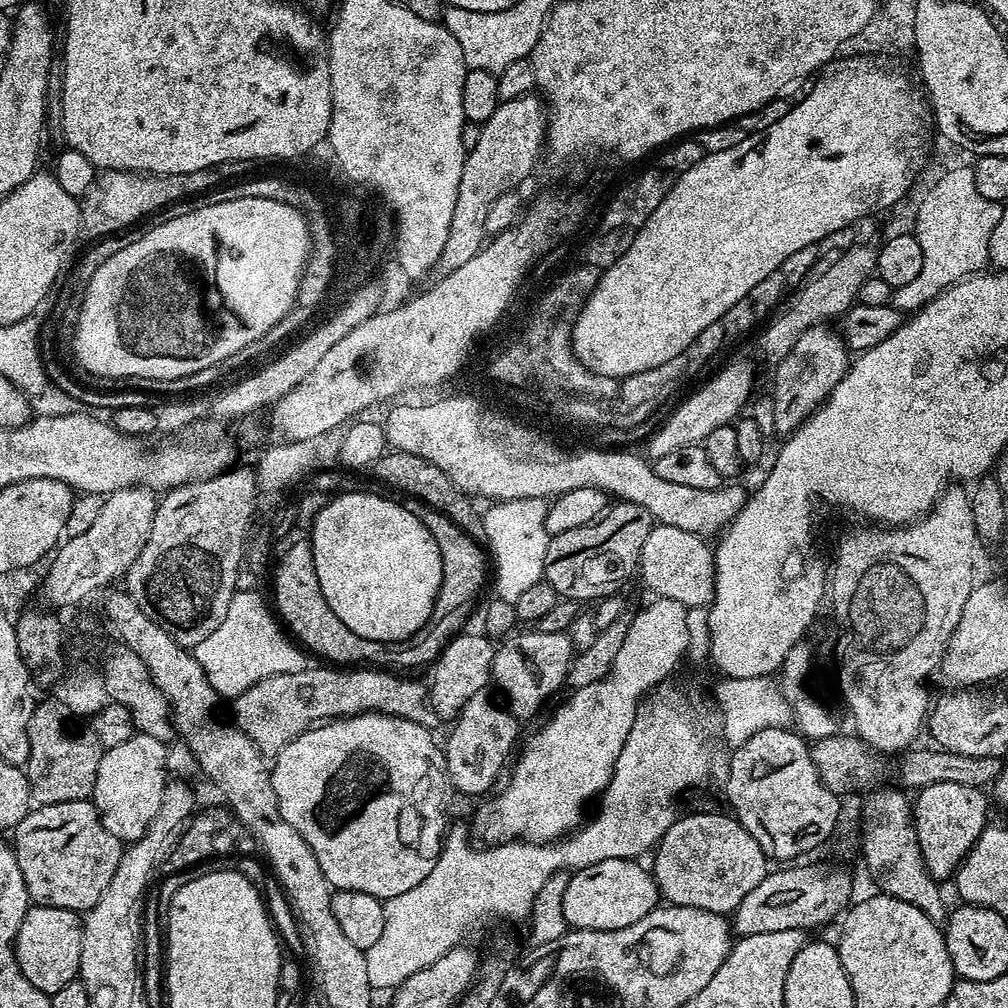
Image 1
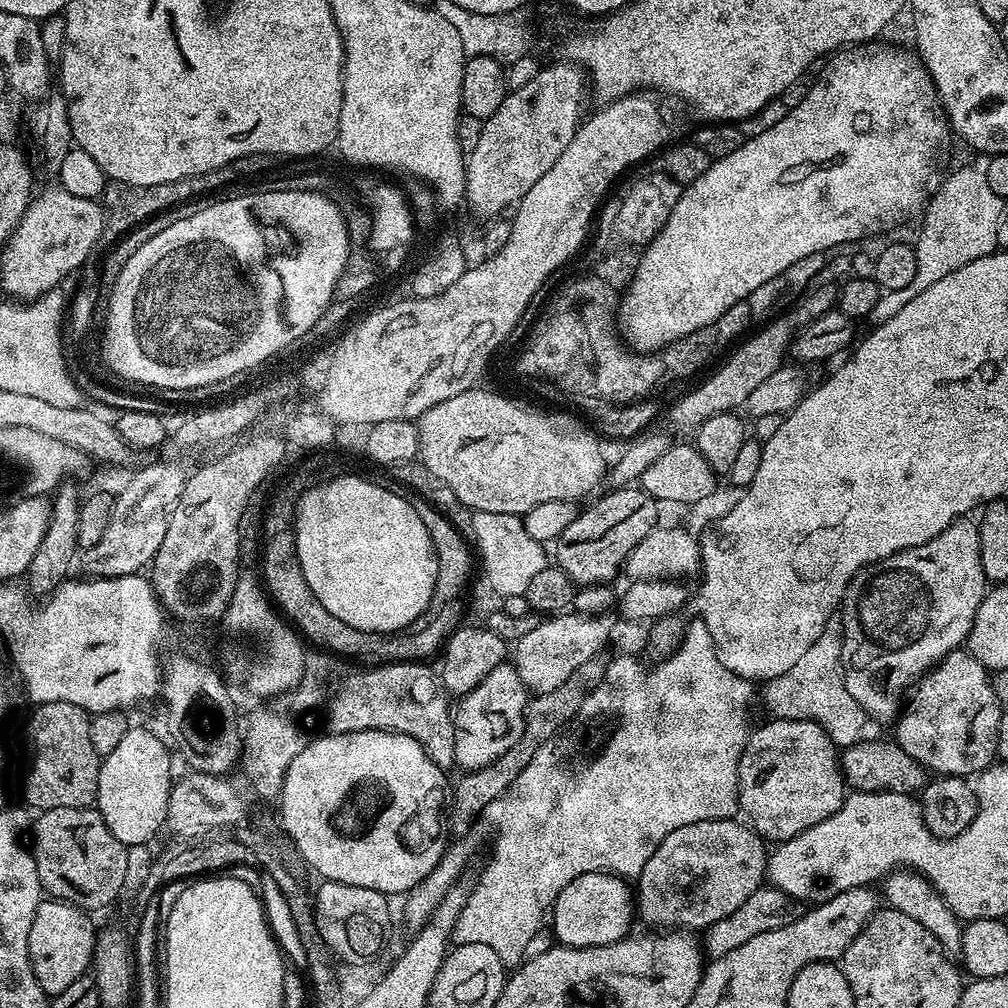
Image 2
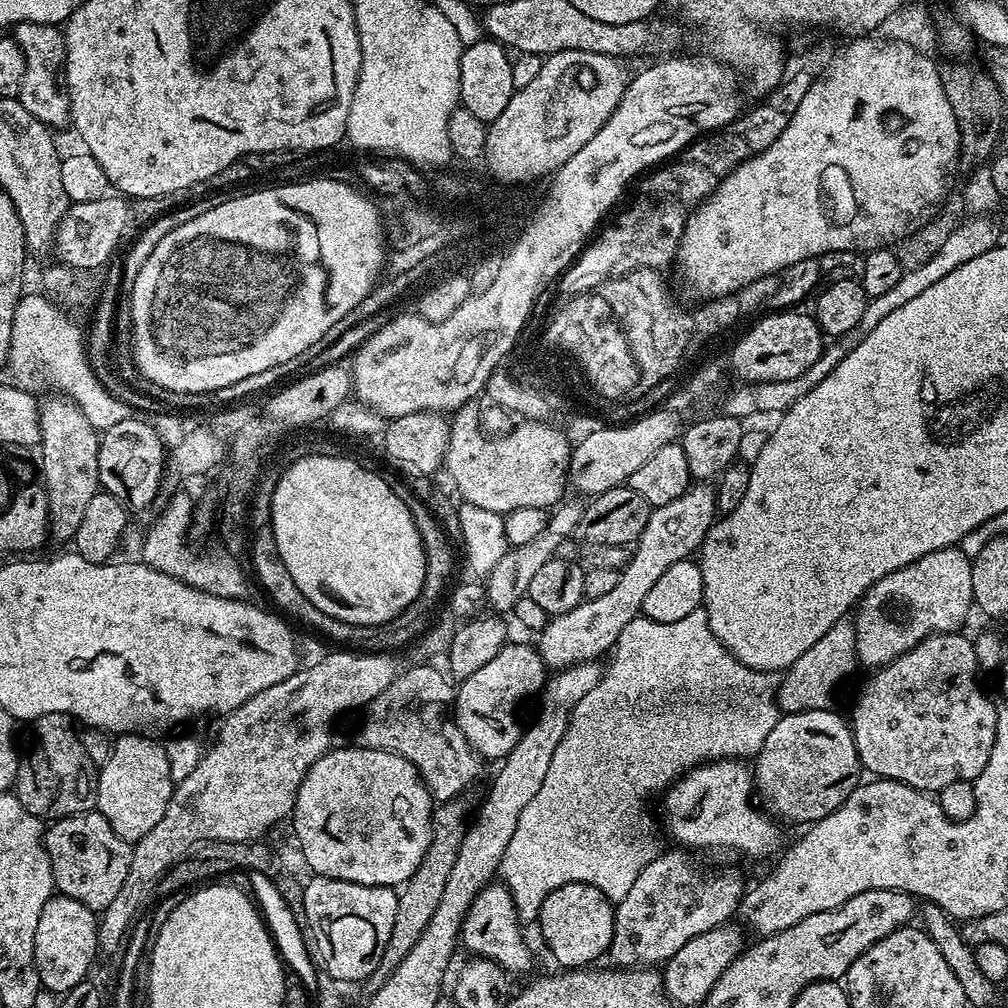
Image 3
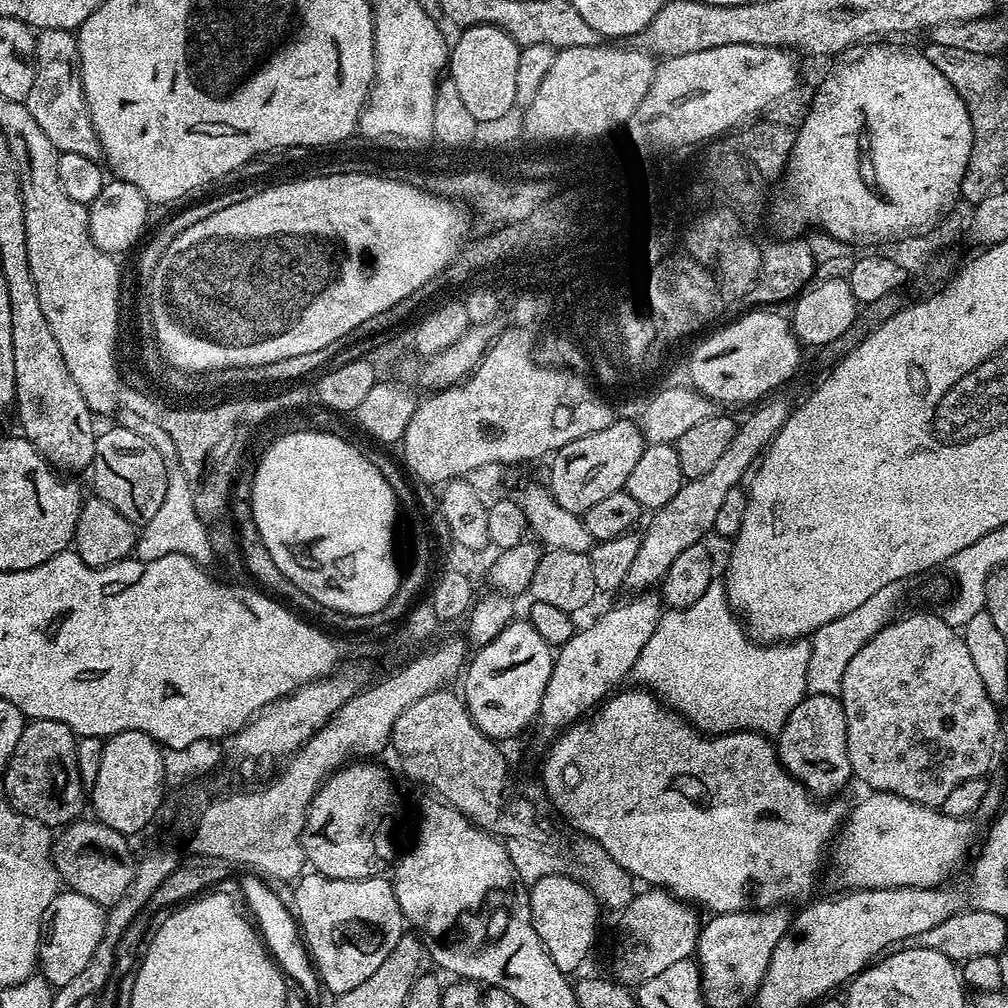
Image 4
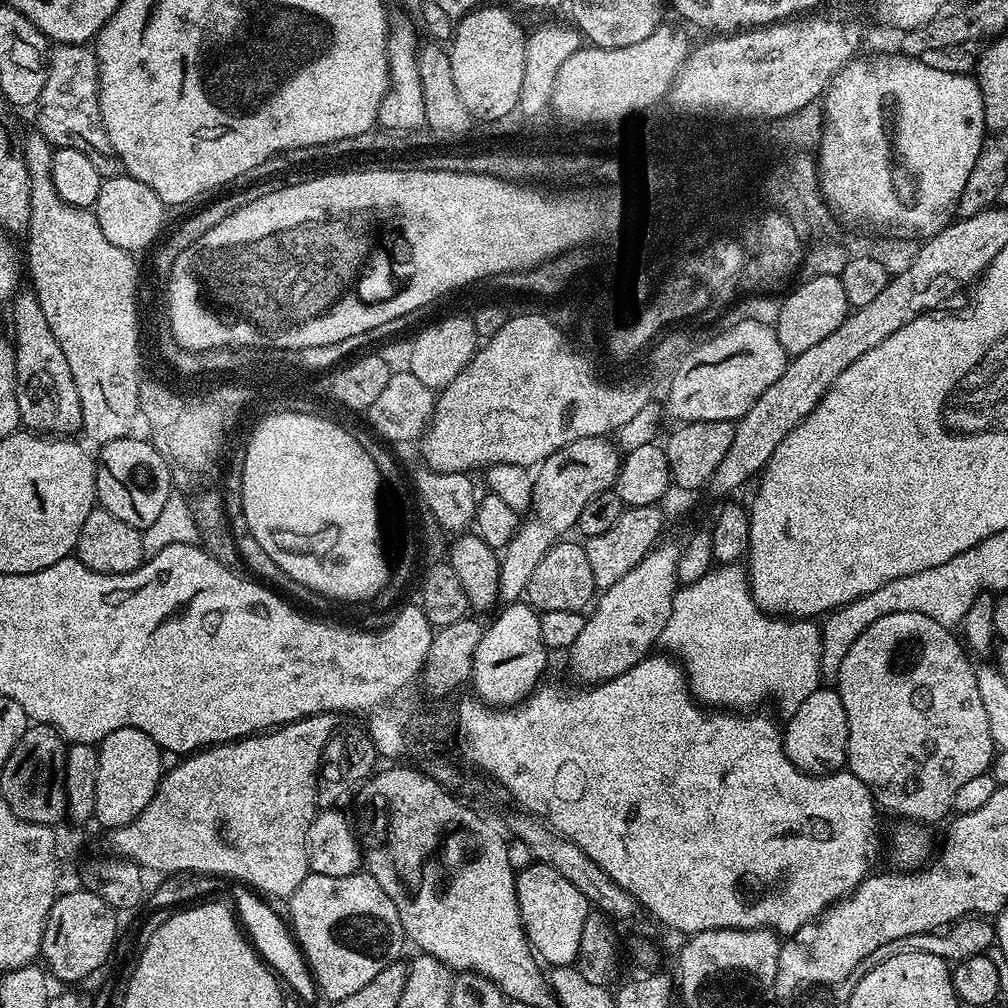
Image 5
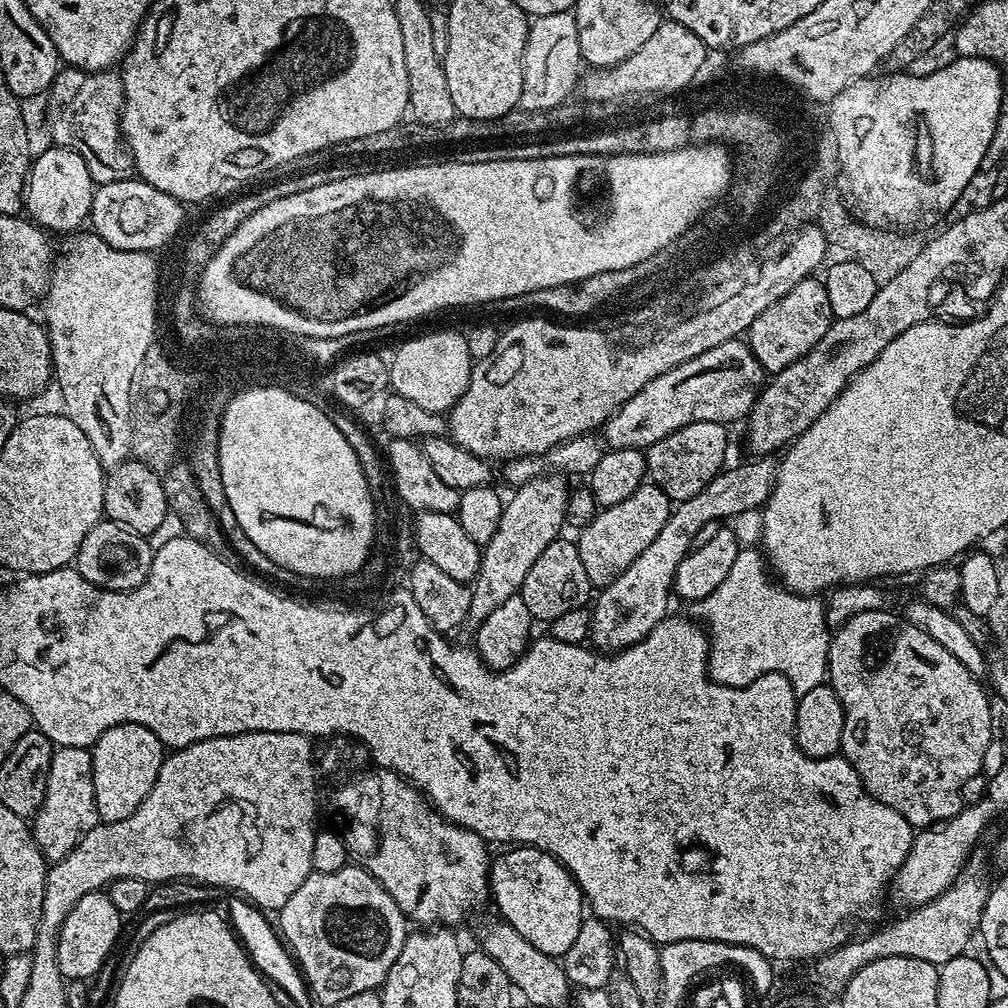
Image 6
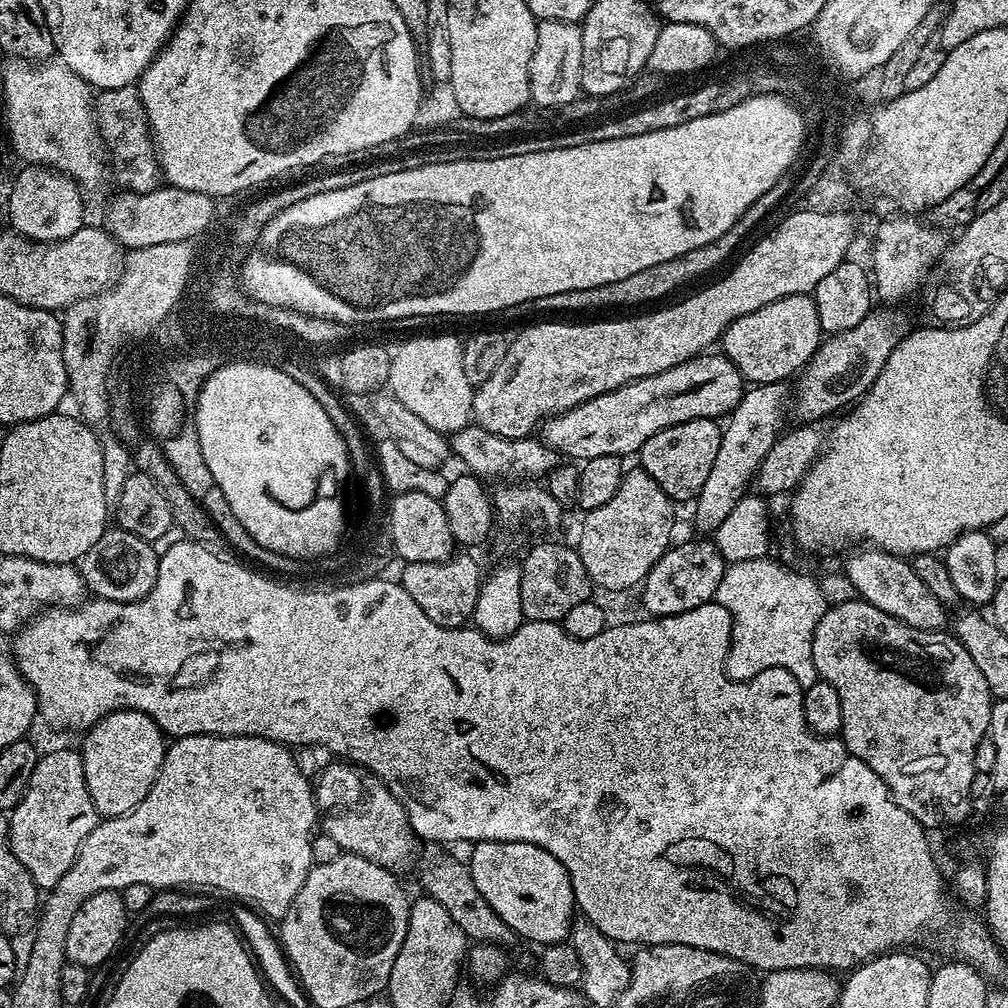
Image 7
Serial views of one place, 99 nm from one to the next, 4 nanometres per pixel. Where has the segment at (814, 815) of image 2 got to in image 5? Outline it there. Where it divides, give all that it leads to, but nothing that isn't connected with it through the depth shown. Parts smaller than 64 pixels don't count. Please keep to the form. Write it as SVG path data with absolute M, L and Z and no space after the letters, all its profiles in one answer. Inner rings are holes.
M821 686L816 689L798 710L794 710L787 717L788 725L785 723L782 728L784 738L784 749L786 758L794 762L799 772L805 772L808 776L829 776L831 772L839 772L848 762L848 727L846 726L846 706L842 706L842 698L835 687Z

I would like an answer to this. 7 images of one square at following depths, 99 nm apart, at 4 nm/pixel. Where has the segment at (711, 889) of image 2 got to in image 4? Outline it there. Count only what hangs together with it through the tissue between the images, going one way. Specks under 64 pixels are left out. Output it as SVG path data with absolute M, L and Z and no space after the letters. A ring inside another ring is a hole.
M655 886L649 887L648 892L637 891L632 900L619 913L620 933L616 936L616 961L612 968L615 979L625 986L639 986L650 978L658 978L662 970L674 966L674 962L689 959L696 951L696 940L700 937L701 921L696 921L695 907L689 906L683 900L677 900L670 892Z

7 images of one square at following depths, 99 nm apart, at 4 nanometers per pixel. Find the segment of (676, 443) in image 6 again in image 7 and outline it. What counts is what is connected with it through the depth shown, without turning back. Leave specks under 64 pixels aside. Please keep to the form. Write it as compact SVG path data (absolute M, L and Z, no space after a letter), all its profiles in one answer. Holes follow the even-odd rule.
M691 420L658 430L658 434L654 434L654 438L646 438L640 448L639 467L643 468L646 474L650 474L650 478L654 478L658 486L662 486L662 490L672 501L695 501L709 477L710 470L713 469L721 431L721 425L716 420Z

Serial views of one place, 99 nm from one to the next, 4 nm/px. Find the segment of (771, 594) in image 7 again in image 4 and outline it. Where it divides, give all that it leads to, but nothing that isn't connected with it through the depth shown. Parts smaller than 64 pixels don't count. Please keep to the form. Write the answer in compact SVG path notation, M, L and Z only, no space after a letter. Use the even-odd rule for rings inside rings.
M713 582L693 605L673 608L661 615L654 634L650 634L650 640L642 646L642 654L638 654L630 676L636 679L633 681L637 685L653 693L657 700L705 734L758 732L761 736L776 738L786 726L786 718L794 714L794 706L809 695L807 666L811 646L808 638L757 642L728 605L723 583Z

